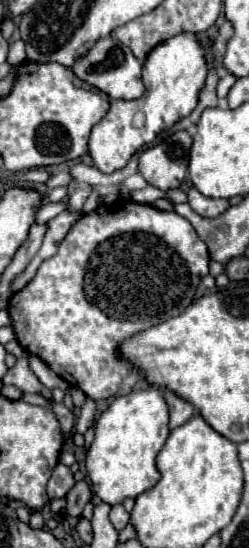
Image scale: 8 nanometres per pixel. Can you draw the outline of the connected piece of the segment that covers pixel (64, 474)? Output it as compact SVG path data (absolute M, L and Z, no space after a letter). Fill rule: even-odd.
M59 463L47 483L47 495L49 499L55 499L55 497L65 497L67 491L75 485L75 479L73 479L73 473L67 465Z

